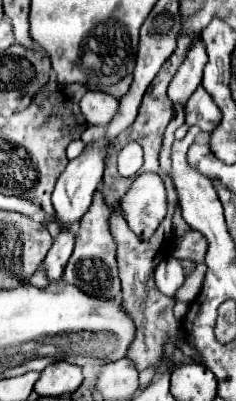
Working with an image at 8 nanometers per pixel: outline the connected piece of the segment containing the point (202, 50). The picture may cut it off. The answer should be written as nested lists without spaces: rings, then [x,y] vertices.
[[[202,37],[192,39],[186,59],[182,61],[180,69],[176,71],[176,75],[172,77],[172,81],[168,85],[168,97],[172,99],[172,103],[186,105],[188,97],[194,93],[194,89],[202,81],[202,69],[206,65],[206,61],[208,61],[208,55],[206,55],[206,47],[204,47]]]

